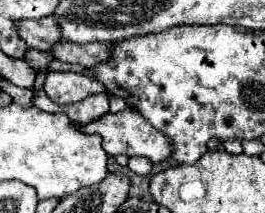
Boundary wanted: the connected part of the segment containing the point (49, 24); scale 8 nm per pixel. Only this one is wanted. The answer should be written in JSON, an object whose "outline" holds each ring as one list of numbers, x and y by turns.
{"outline":[[54,16,40,18,40,20,22,20,16,26,18,26,20,38,24,38,24,42,30,48,50,50,52,46,56,46,56,44,62,42,60,26,56,24]]}

